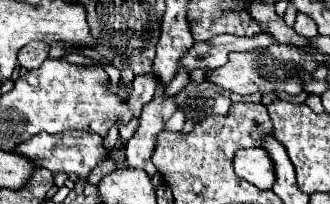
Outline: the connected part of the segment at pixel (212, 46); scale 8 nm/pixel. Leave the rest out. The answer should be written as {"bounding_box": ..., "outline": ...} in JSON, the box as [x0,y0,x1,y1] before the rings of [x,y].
{"bounding_box":[179,33,275,73],"outline":[[[267,33],[255,37],[235,37],[235,35],[215,35],[209,41],[195,41],[193,47],[181,57],[179,69],[185,67],[187,73],[195,69],[217,69],[227,63],[229,53],[233,51],[251,51],[267,47],[275,39]]]}

